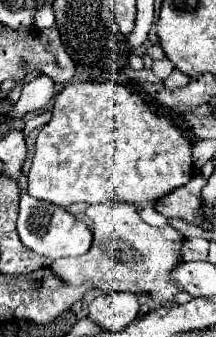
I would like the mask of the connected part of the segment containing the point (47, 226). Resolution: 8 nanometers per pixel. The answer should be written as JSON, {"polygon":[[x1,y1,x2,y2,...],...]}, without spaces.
{"polygon":[[21,195,21,207,19,207,19,219,17,219,17,233,25,247,31,251,49,257,49,259,61,259,61,257,79,257,89,251,93,243,93,233,89,227,75,219,67,209,57,207,53,203,45,203,39,199,33,199,31,195]]}

